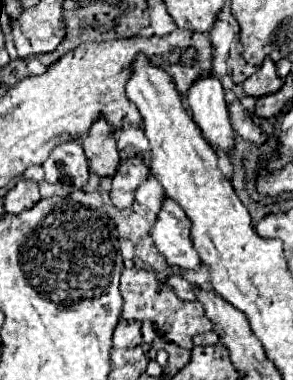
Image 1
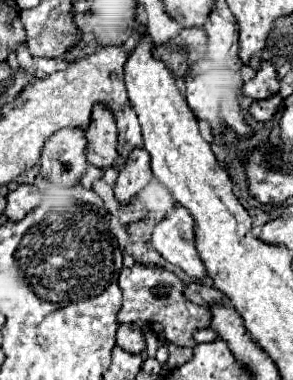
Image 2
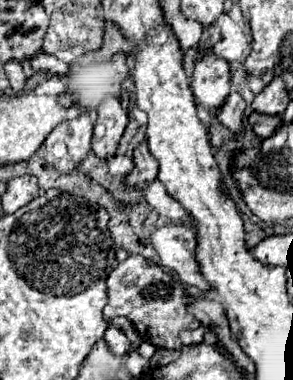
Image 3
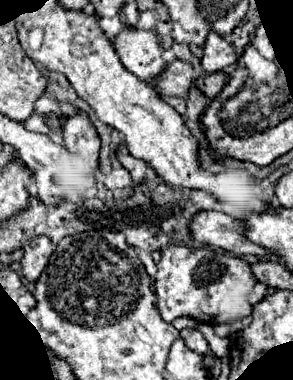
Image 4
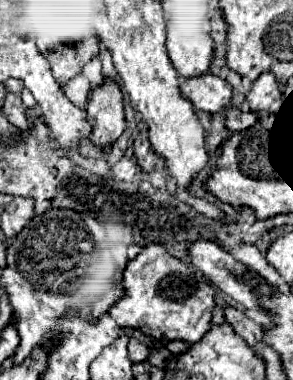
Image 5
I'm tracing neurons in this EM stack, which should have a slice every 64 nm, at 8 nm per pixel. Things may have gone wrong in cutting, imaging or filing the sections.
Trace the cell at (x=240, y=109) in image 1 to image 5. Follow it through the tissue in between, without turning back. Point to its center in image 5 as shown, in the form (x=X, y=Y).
(x=211, y=93)

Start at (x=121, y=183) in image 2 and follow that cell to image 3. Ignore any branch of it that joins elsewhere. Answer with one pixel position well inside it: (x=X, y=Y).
(x=146, y=170)

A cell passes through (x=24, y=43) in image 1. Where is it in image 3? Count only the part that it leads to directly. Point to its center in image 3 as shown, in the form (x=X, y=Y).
(x=44, y=62)

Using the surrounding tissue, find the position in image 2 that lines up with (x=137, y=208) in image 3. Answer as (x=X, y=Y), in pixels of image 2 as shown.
(x=139, y=209)

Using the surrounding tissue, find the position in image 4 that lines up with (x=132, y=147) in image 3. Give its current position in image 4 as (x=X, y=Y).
(x=114, y=159)

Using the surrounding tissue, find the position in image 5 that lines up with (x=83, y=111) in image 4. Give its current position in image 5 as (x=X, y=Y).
(x=118, y=93)

